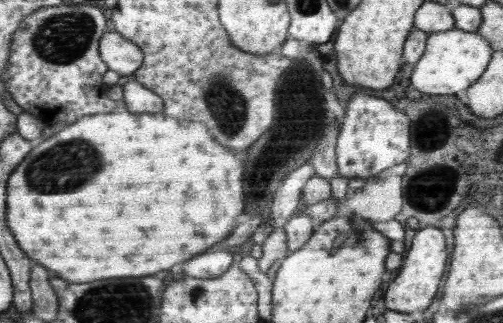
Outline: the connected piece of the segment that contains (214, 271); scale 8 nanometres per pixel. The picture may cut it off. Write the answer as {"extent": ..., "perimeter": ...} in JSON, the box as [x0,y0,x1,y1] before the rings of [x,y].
{"extent":[183,250,234,278],"perimeter":[[[227,250],[199,254],[199,258],[191,258],[191,262],[183,264],[183,272],[193,278],[215,278],[222,276],[234,265],[233,254]]]}

